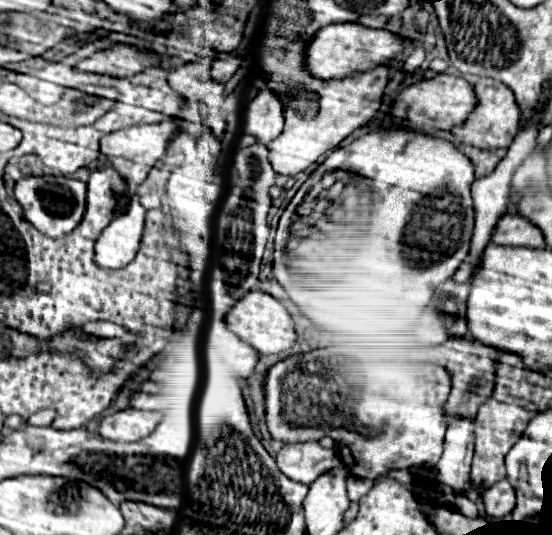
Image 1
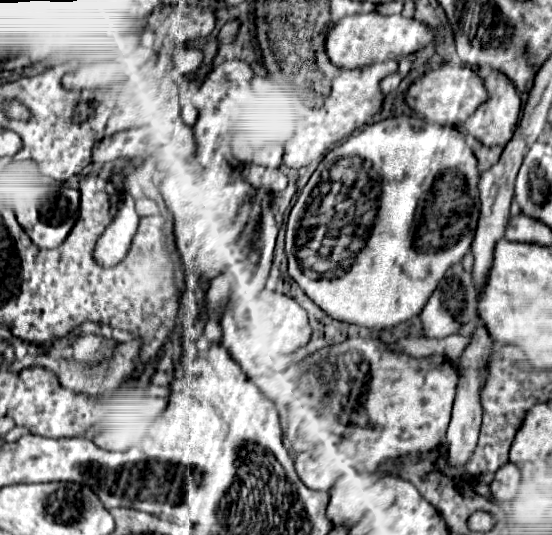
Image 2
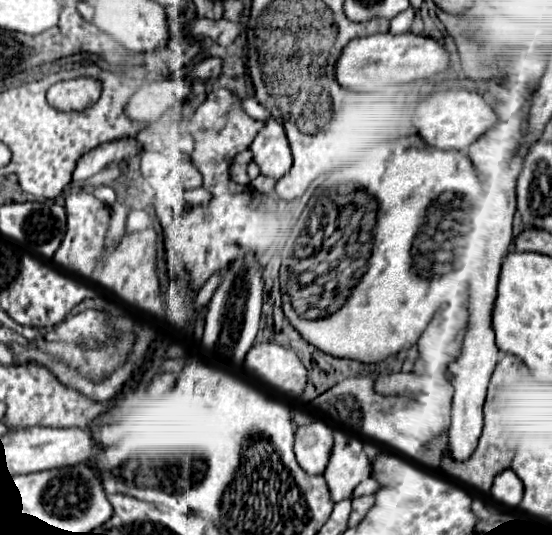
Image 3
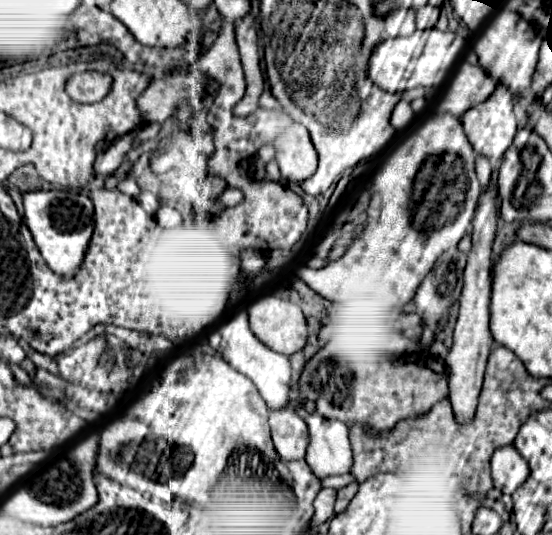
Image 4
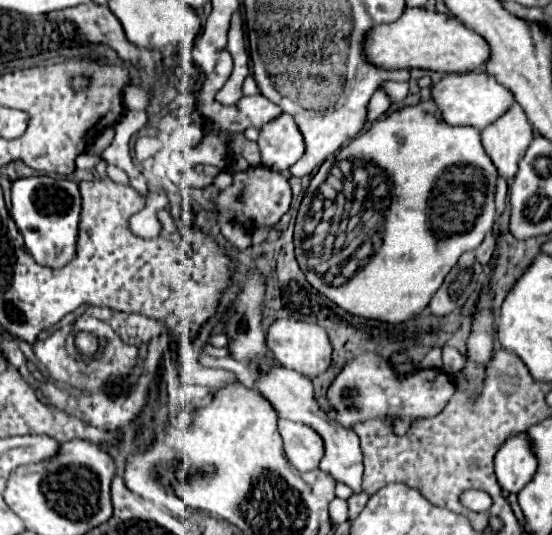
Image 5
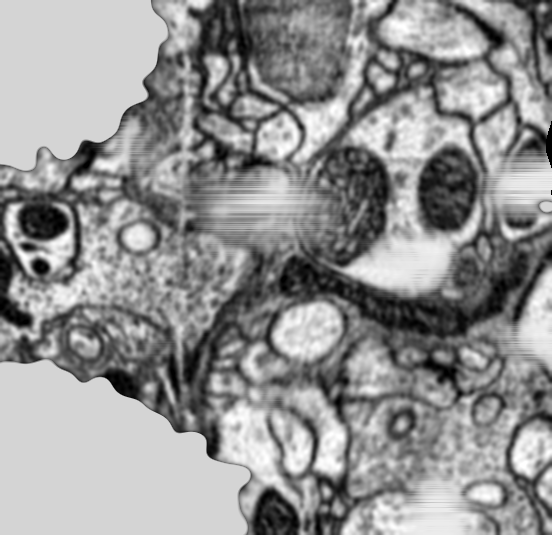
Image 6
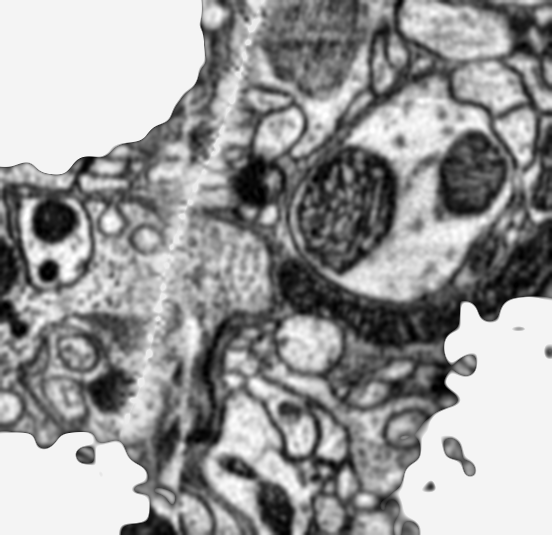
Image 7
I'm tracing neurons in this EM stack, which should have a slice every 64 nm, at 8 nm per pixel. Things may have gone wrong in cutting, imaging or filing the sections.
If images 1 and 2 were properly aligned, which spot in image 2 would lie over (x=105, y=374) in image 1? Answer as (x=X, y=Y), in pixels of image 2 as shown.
(x=96, y=381)

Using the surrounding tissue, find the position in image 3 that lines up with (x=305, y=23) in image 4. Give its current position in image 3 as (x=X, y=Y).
(x=285, y=25)

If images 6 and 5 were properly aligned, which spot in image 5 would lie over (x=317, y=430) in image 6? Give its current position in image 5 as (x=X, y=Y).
(x=325, y=432)

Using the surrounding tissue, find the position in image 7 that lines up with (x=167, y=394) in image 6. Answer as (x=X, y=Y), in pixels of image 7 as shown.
(x=165, y=372)

